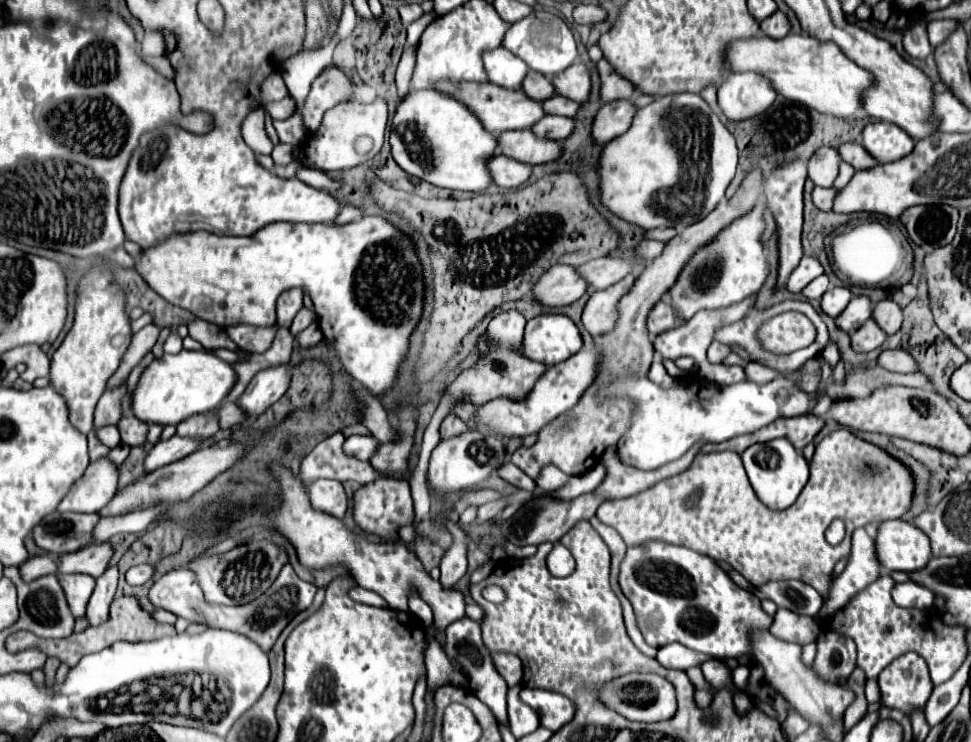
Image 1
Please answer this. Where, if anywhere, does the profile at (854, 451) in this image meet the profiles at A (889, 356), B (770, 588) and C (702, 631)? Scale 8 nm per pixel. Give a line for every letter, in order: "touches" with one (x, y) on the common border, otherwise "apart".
A: apart
B: touches (797, 580)
C: touches (675, 544)

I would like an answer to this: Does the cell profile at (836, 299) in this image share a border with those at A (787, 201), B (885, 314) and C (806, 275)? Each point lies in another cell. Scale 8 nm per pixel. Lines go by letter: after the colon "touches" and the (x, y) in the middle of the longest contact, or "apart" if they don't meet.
A: apart
B: apart
C: apart

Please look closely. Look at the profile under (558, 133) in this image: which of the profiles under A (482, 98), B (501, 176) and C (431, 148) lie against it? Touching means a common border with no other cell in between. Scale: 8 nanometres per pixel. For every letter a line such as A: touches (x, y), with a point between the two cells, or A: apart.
A: touches (538, 121)
B: apart
C: apart

